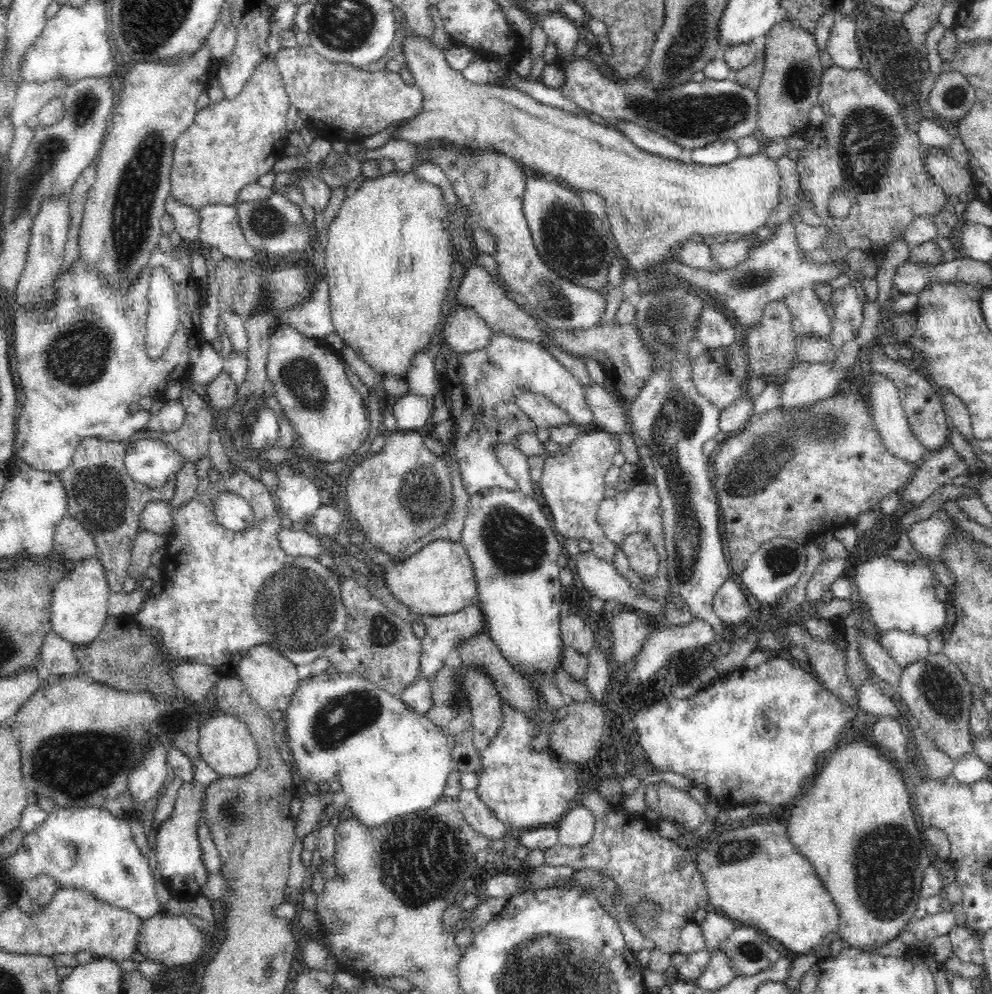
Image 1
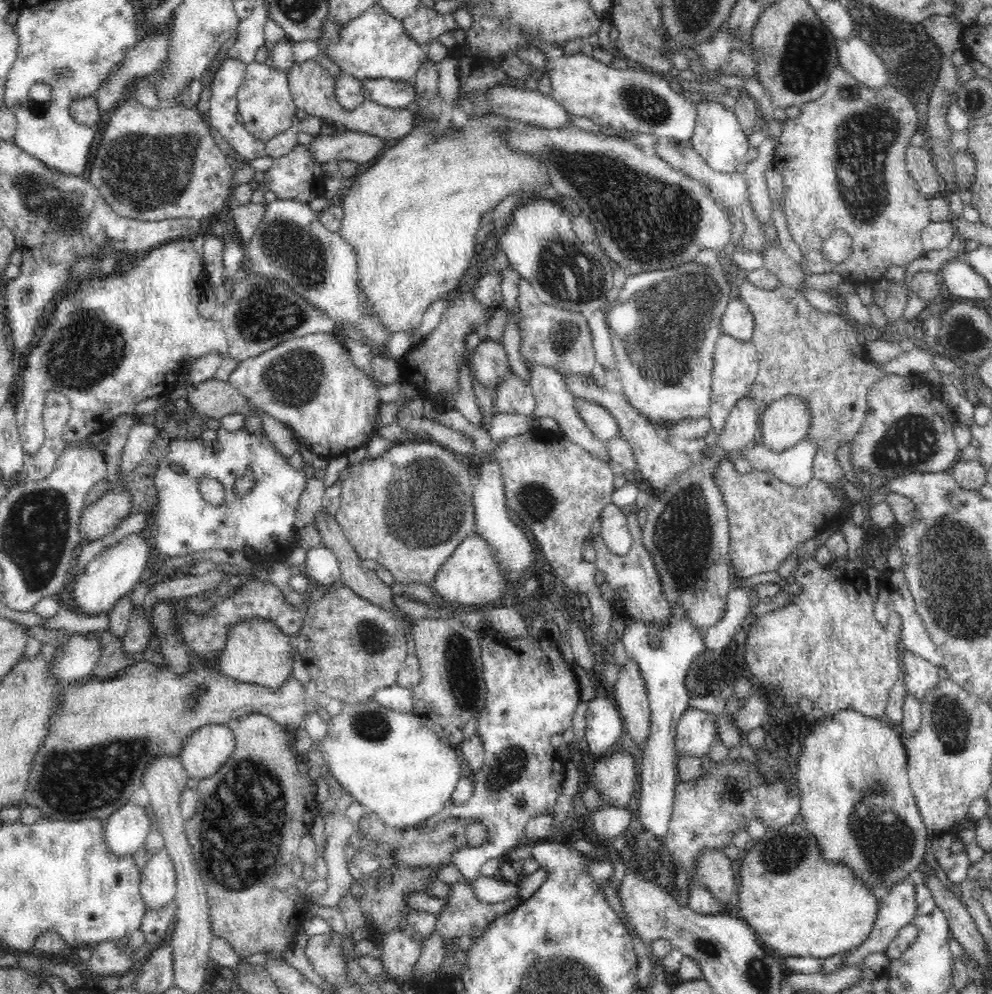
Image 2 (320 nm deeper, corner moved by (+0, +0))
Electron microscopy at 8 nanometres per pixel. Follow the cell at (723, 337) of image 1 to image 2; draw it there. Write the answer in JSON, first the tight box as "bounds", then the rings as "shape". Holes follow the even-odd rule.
{"bounds":[721,297,754,340],"shape":[[[734,297],[728,302],[724,316],[722,316],[721,329],[723,333],[738,340],[751,340],[754,330],[754,317],[742,299]]]}

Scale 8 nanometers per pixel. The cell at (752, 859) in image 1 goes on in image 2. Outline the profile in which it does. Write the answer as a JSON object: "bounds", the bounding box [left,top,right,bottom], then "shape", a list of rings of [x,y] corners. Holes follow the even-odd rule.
{"bounds":[738,823,880,959],"shape":[[[797,823],[782,828],[767,828],[766,838],[752,846],[740,861],[740,888],[738,891],[739,918],[746,920],[757,936],[779,959],[785,956],[812,957],[826,959],[836,954],[858,948],[870,934],[880,903],[872,889],[862,886],[846,866],[826,864],[820,856],[820,846],[812,834],[806,832],[803,824]]]}

